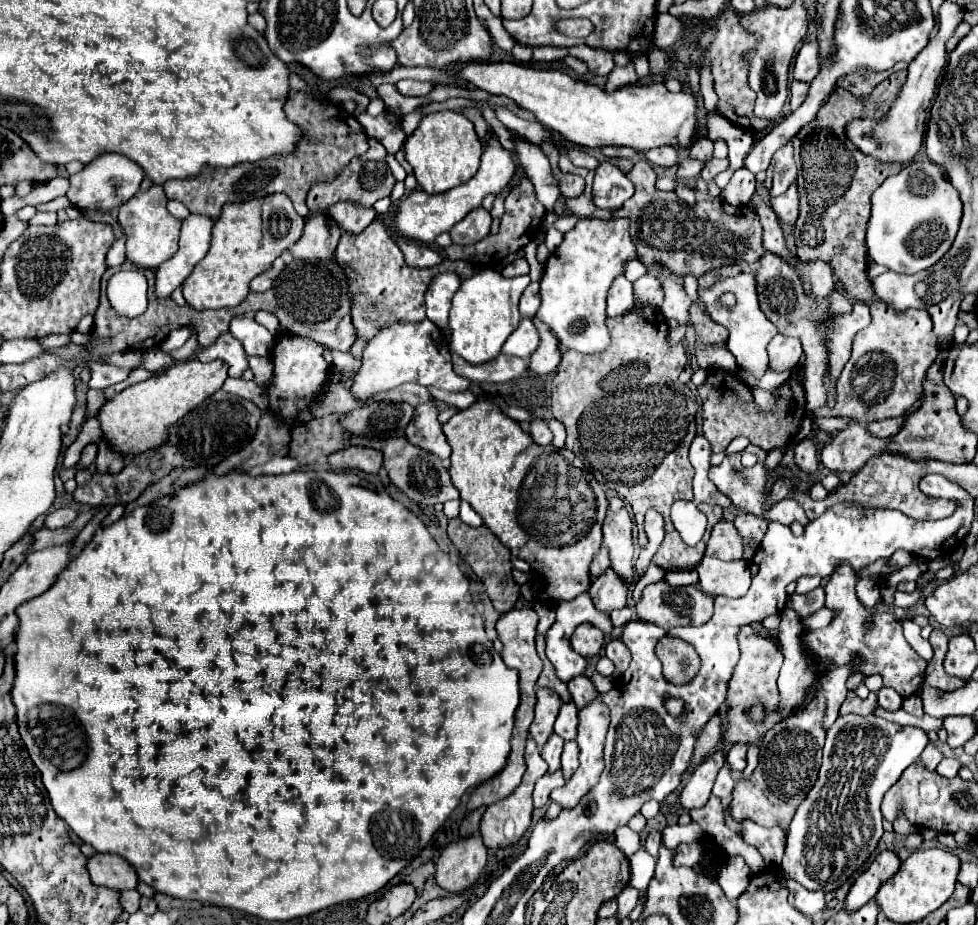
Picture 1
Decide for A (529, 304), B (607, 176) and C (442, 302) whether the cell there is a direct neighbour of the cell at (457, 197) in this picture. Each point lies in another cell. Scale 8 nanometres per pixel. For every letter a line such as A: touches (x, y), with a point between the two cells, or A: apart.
A: apart
B: apart
C: apart

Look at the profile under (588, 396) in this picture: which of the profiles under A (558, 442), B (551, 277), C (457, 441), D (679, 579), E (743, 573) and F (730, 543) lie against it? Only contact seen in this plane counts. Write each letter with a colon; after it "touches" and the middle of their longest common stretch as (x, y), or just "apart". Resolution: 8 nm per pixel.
A: touches (564, 429)
B: touches (596, 352)
C: touches (601, 484)
D: touches (681, 569)
E: touches (699, 561)
F: touches (710, 534)

